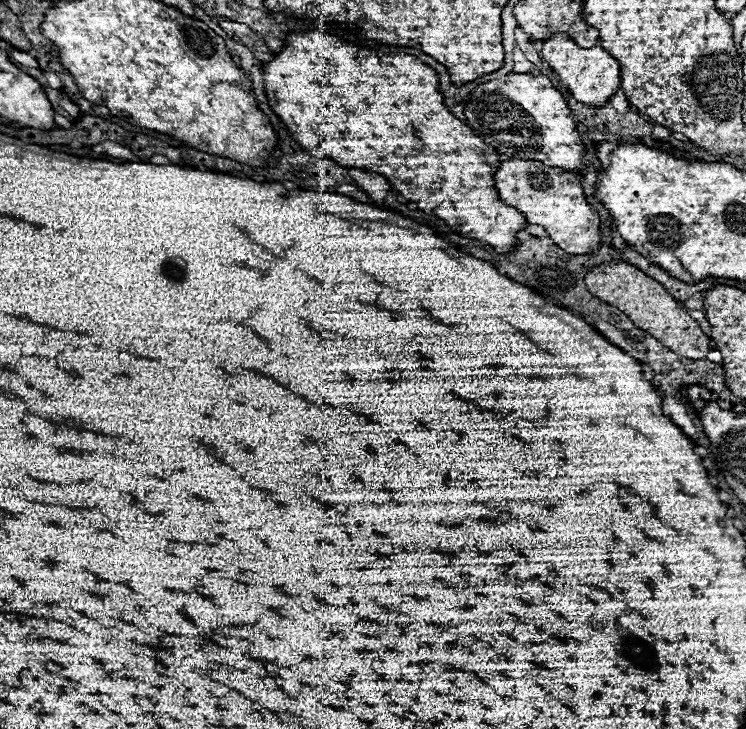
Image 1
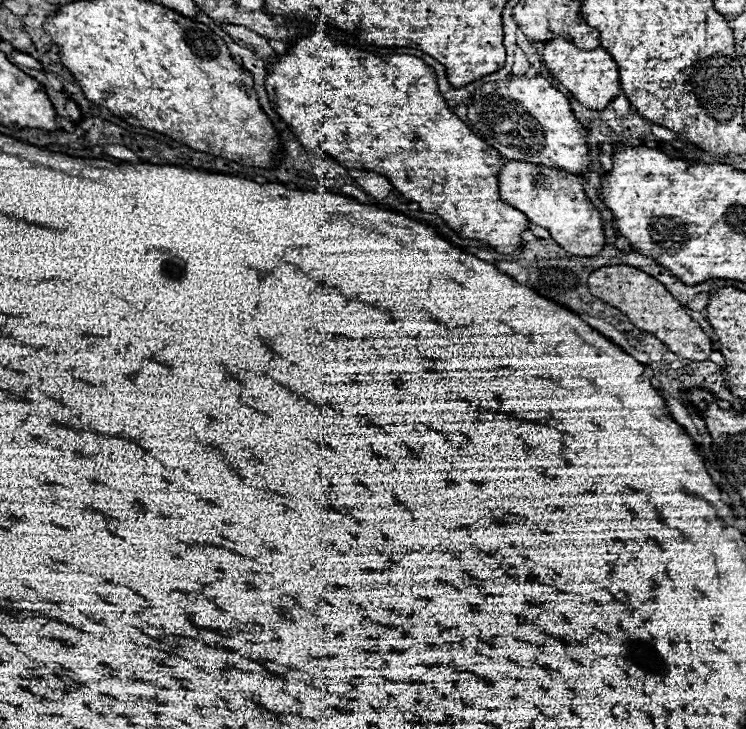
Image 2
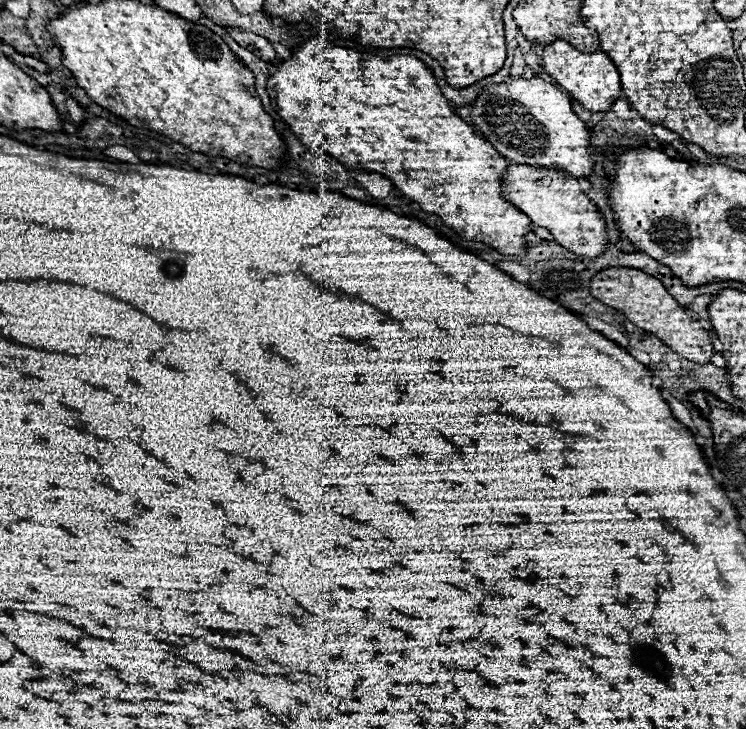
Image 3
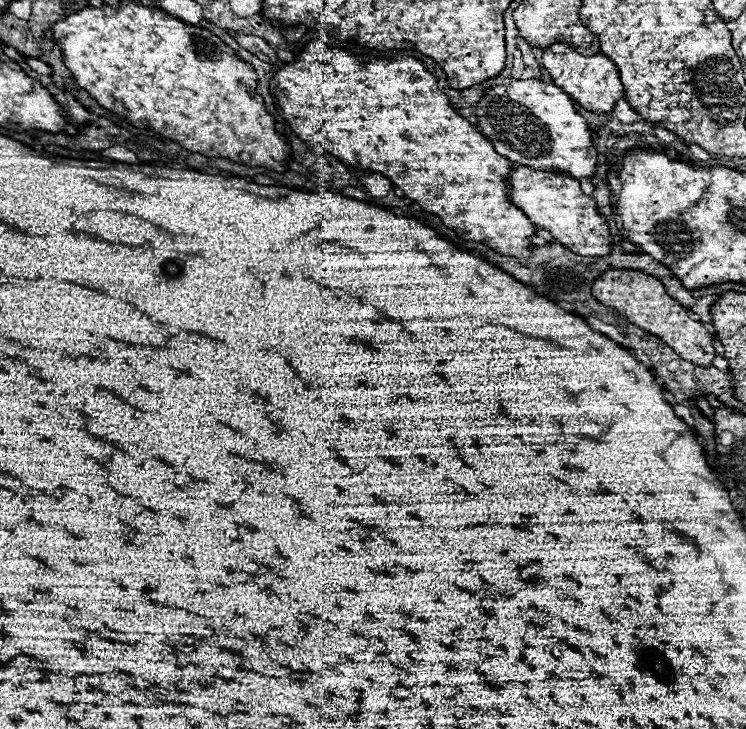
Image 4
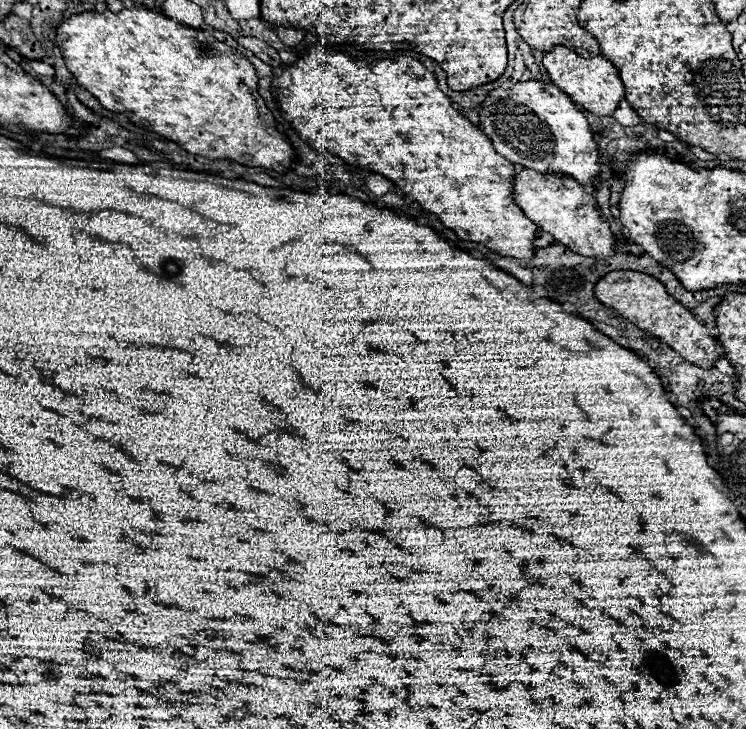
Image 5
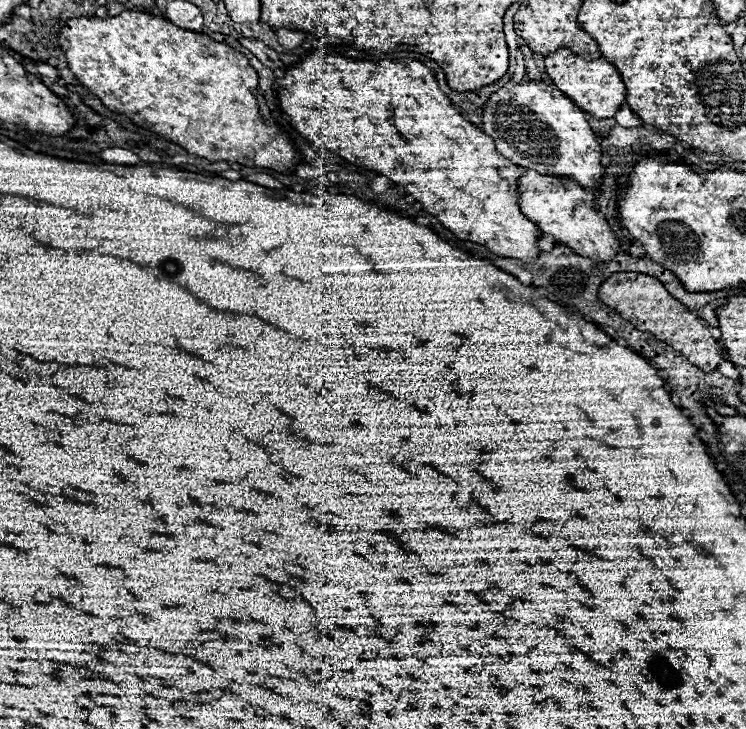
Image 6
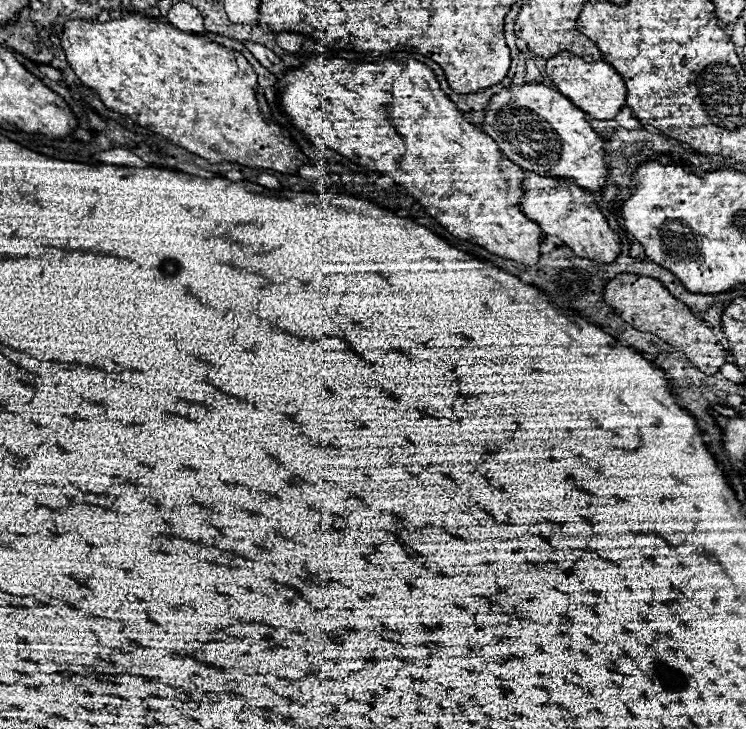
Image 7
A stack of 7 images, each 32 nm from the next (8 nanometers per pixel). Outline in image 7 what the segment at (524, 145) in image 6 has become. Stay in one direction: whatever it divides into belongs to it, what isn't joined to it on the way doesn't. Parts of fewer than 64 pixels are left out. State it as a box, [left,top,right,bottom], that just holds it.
[482,86,608,194]

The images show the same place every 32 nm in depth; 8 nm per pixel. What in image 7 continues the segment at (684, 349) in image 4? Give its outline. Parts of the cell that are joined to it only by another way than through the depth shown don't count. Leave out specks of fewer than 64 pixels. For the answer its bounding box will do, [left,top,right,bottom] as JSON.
[602,274,728,374]

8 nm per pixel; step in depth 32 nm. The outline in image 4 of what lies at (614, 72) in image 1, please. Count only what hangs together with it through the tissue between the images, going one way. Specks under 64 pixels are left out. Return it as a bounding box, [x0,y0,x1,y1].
[542,42,624,114]

